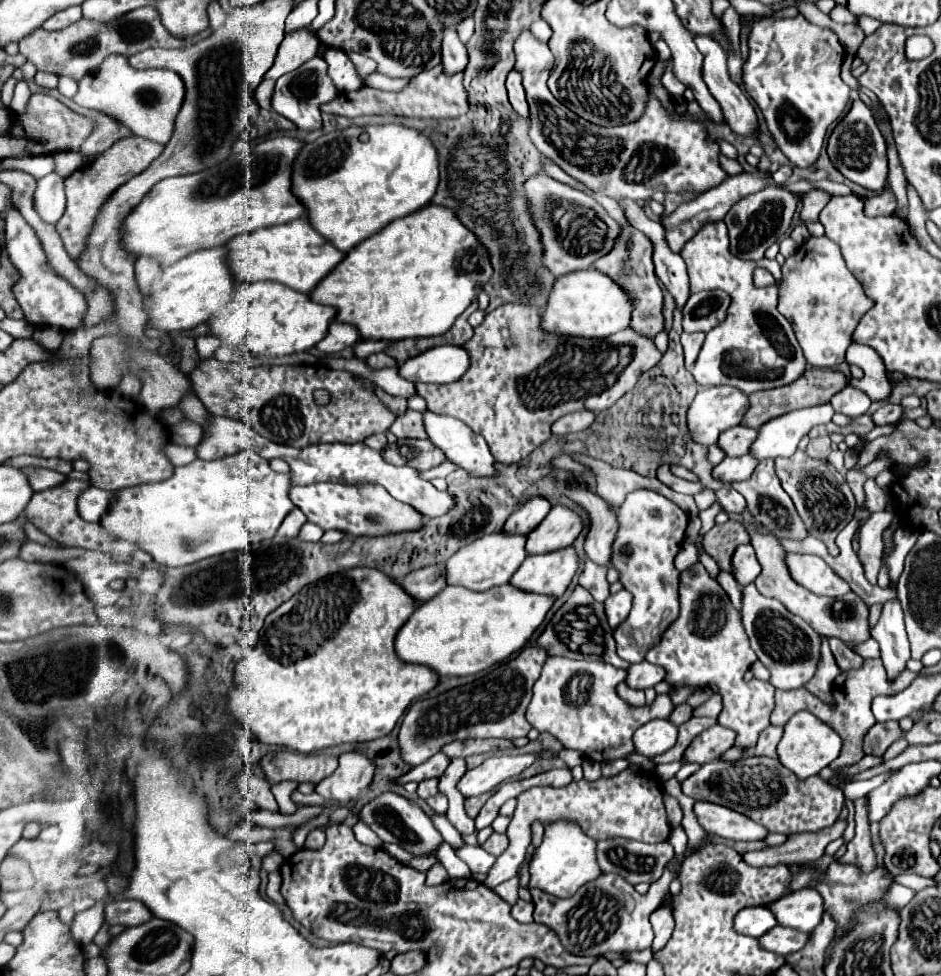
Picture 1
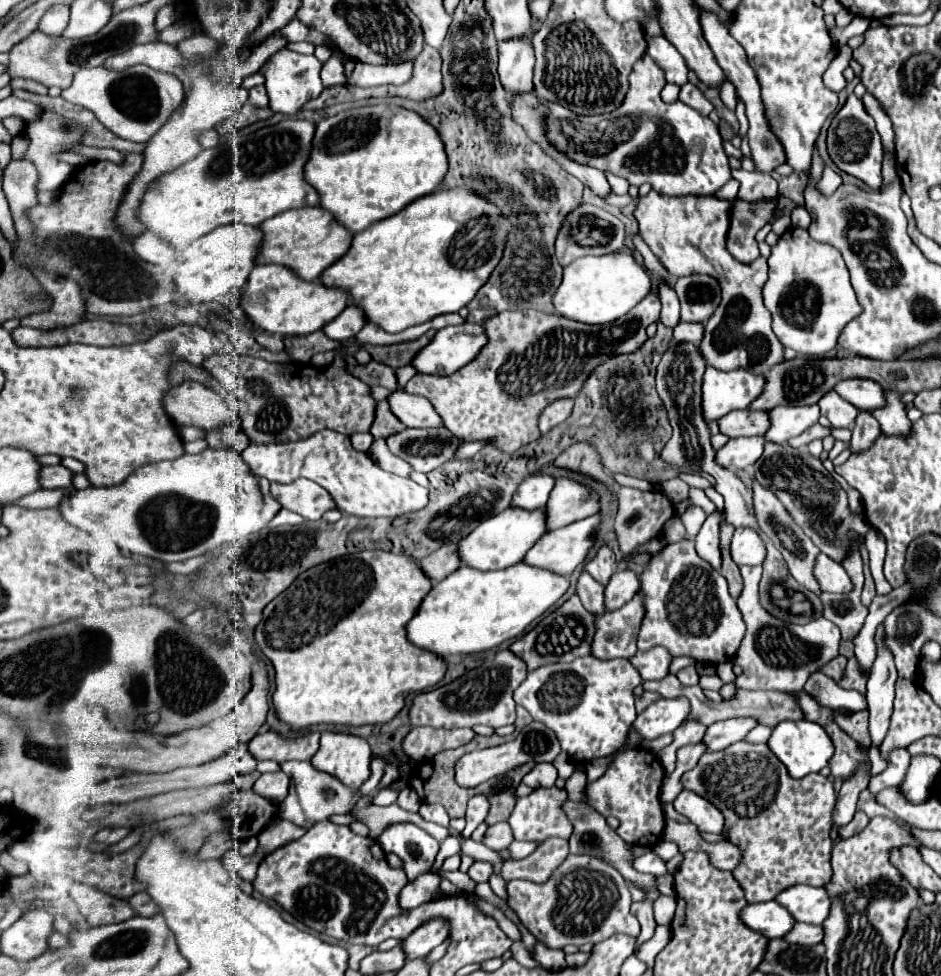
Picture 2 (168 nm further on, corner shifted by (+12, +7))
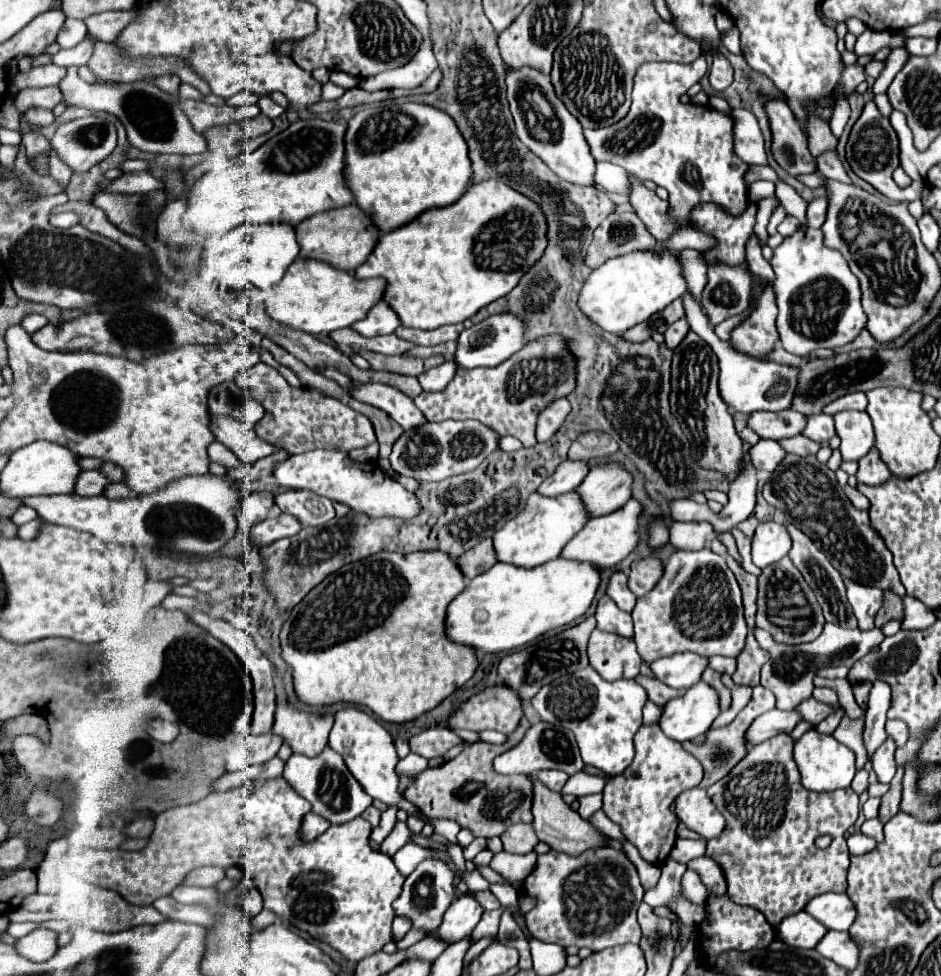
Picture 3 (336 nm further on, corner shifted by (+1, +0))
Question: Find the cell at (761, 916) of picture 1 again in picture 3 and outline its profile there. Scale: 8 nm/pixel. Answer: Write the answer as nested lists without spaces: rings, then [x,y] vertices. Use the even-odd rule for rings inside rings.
[[[806,911],[788,915],[776,925],[776,937],[780,941],[784,941],[790,947],[802,949],[812,949],[824,937],[826,931],[828,929],[816,919],[812,919],[812,915],[808,915]]]

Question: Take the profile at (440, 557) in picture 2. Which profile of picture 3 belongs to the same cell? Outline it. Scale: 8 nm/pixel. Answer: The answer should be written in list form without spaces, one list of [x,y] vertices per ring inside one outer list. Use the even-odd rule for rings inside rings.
[[[484,539],[482,543],[478,543],[476,547],[472,547],[472,551],[466,551],[464,555],[460,555],[456,559],[458,569],[462,571],[462,575],[470,581],[476,575],[488,571],[488,567],[492,567],[496,563],[494,551],[492,551],[492,539]]]

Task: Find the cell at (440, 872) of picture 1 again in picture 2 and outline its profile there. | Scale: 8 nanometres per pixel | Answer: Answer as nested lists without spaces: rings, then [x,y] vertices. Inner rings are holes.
[[[425,874],[425,876],[419,876],[413,884],[405,886],[401,892],[399,892],[399,908],[401,910],[413,910],[425,902],[431,900],[431,894],[439,888],[439,876],[435,874]]]

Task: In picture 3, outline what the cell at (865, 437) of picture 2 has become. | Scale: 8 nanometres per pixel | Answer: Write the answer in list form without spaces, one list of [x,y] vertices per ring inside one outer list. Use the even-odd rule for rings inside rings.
[[[872,447],[868,455],[858,459],[856,477],[860,483],[868,483],[868,485],[884,483],[884,479],[888,479],[888,475],[890,475],[890,471],[888,471],[886,463],[880,459],[880,451],[876,447]]]

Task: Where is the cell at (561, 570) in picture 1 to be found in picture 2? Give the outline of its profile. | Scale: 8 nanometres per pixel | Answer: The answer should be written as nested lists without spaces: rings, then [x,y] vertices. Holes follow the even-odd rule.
[[[601,514],[577,520],[565,528],[547,532],[525,556],[523,562],[569,576],[581,562],[585,562],[593,548],[593,536],[601,522]]]

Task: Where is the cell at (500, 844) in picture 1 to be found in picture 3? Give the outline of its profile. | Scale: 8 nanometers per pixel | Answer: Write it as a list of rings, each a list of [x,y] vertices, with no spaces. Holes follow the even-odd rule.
[[[516,823],[508,827],[500,839],[502,839],[504,851],[508,853],[530,853],[538,843],[536,833],[532,831],[532,825],[526,825],[526,823]]]

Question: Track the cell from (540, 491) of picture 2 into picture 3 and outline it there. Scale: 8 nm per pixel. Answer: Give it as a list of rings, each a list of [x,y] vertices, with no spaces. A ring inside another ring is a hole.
[[[566,459],[556,471],[554,475],[550,475],[540,487],[538,493],[546,495],[546,497],[560,497],[568,491],[574,491],[582,481],[584,475],[588,475],[588,463],[586,461],[570,461]]]

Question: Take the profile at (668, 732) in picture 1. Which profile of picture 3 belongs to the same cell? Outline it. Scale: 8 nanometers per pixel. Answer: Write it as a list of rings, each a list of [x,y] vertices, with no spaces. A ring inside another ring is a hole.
[[[696,683],[682,697],[662,707],[660,729],[674,741],[688,741],[702,735],[718,717],[718,695],[706,683]]]

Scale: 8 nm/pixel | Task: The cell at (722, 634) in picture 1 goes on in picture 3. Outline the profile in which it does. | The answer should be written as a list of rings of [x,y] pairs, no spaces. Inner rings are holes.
[[[710,549],[674,551],[664,563],[664,575],[656,587],[636,601],[632,619],[638,653],[646,663],[680,651],[702,657],[738,657],[748,635],[736,577],[724,557]]]

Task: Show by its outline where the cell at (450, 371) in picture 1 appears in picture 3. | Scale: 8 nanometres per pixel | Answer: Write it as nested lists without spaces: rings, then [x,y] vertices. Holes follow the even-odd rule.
[[[502,313],[464,329],[458,337],[458,347],[454,353],[454,363],[460,369],[476,369],[476,367],[496,367],[506,361],[512,353],[516,353],[524,345],[524,325],[522,319],[512,313]]]

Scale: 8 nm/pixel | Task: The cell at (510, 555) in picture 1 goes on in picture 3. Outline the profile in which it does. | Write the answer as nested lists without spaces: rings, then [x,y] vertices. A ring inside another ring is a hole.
[[[574,491],[556,499],[532,493],[526,507],[492,535],[496,559],[516,567],[536,567],[540,563],[552,561],[560,555],[568,539],[572,539],[572,535],[580,531],[580,527],[584,527],[586,521],[588,513],[584,511],[584,505],[580,503],[580,497],[576,497]]]

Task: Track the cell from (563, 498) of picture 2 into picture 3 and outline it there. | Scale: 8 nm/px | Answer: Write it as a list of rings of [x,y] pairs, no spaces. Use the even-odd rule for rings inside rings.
[[[596,465],[580,483],[576,493],[590,517],[602,517],[626,505],[630,499],[630,485],[632,477],[622,465]]]

